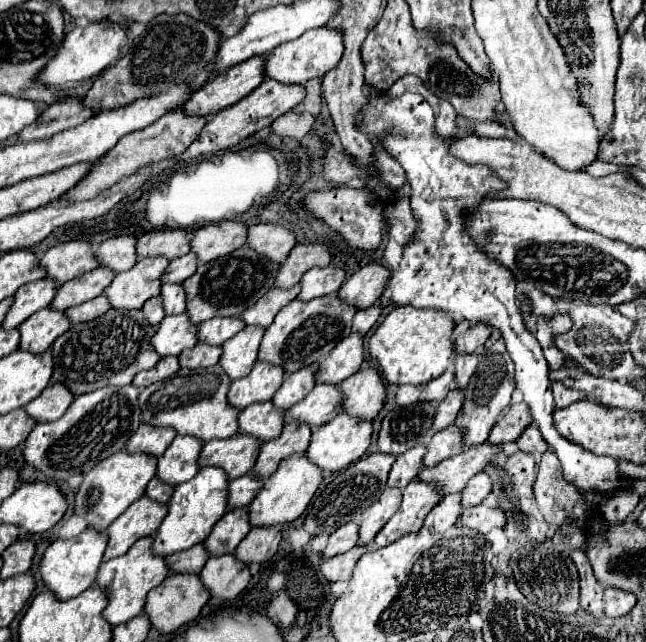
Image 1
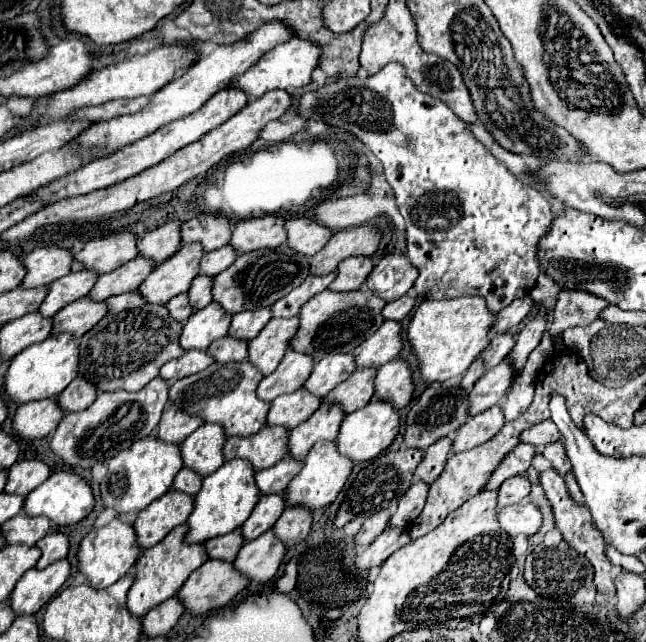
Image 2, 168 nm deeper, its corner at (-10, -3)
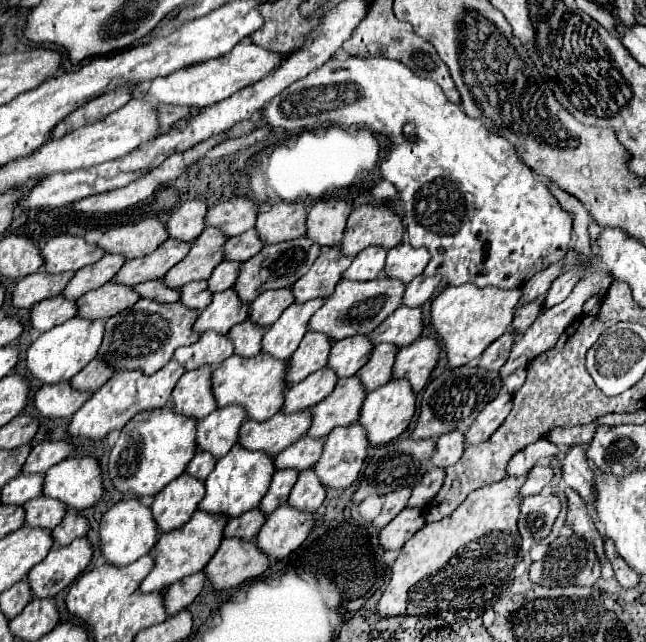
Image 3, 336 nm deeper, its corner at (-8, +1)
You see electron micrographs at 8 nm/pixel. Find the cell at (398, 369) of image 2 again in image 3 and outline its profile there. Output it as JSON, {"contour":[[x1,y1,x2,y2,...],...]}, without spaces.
{"contour":[[425,336,415,340,413,344,399,350,393,376,411,380,413,392,419,392,427,384,431,372,435,370,439,362,439,352,441,344,437,338]]}

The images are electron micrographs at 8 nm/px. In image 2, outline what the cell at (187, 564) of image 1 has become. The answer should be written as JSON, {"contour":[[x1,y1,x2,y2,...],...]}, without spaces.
{"contour":[[239,528,231,534,225,534,225,536,219,536,219,538,213,538,213,540,207,540,203,544,207,548,207,556,209,560,225,560,225,562,233,562,239,548,243,546,243,538,241,538,241,532]]}

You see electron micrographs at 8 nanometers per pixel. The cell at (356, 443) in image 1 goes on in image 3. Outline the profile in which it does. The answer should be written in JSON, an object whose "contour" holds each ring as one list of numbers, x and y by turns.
{"contour":[[395,378,395,380,383,384,377,390,371,390,367,394,367,398,363,402,363,410,361,410,359,422,367,430,369,442,373,446,379,446,379,444,387,444,387,442,395,440,401,432,405,432,407,426,411,424,413,416,415,416,415,392,413,392,409,380]]}

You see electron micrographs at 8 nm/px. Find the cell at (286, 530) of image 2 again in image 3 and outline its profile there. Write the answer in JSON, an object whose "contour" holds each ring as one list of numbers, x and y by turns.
{"contour":[[313,468,299,472,299,478,297,478,287,502,297,510,317,512,319,506,323,504,323,500,325,500,325,486,321,484,321,480,313,472]]}

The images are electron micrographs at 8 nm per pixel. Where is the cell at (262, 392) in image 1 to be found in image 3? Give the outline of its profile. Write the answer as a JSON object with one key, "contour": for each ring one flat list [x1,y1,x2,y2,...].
{"contour":[[307,332,297,352,287,360,287,384,297,384,327,364,333,340,323,332]]}

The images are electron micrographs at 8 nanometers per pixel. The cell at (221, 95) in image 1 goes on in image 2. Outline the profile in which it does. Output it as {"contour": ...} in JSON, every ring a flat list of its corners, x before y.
{"contour":[[225,88,223,92,217,92,215,96,211,96,211,100,207,100,207,104,203,104,203,108,199,108,199,112,193,112,191,116,187,116,183,120,175,120,175,124,167,124,167,126,159,128,159,132,153,132,151,136,145,136,143,140,137,140,135,144,129,144,127,148,121,148,119,152,115,152,107,158,93,160,91,164,83,164,79,170,69,172,67,176,57,178,53,182,45,184,45,186,39,186,35,192,27,194,27,198,39,200,43,206,47,206,47,204,55,204,55,202,59,202,63,198,69,198,69,196,81,196,81,194,89,194,89,192,99,190,99,188,119,184,119,182,143,172,145,168,151,168,151,166,159,164,167,156,175,154,179,148,199,140,209,130,221,126,225,120,229,120,233,114,237,114,241,108,245,108,247,102,249,102,249,98,241,88]]}

